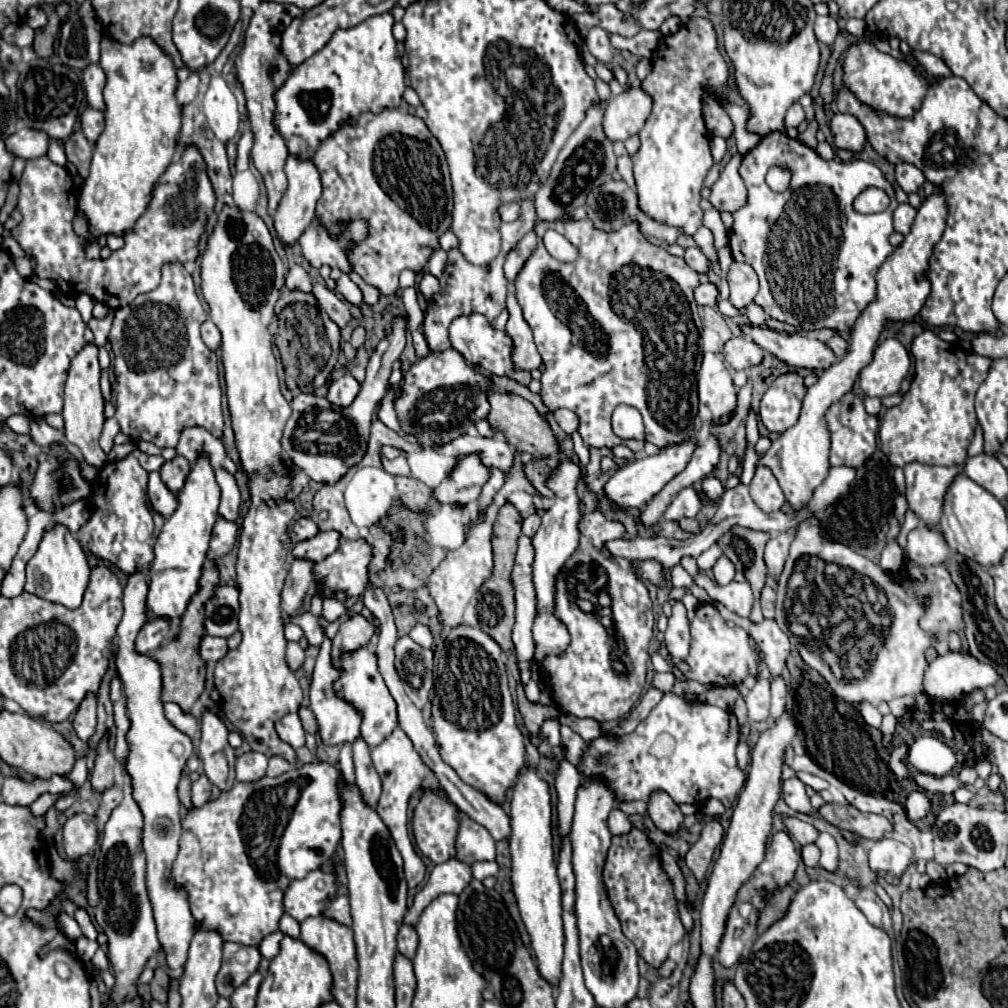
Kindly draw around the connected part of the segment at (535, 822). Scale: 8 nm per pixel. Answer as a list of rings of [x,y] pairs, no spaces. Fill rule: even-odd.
[[[522,769],[512,793],[512,887],[518,901],[520,915],[530,933],[530,945],[538,961],[540,975],[558,987],[562,977],[562,953],[564,953],[564,929],[562,929],[562,901],[560,883],[556,875],[556,861],[552,851],[552,805],[548,783],[538,777],[534,769]]]

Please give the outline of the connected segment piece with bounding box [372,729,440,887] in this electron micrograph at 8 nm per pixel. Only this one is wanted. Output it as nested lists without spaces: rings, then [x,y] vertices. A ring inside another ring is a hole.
[[[398,729],[392,731],[378,747],[372,749],[372,761],[374,761],[376,771],[382,777],[382,795],[380,795],[376,811],[392,833],[392,839],[394,839],[400,855],[404,859],[404,875],[408,879],[408,885],[412,887],[412,843],[410,843],[408,827],[406,827],[406,823],[408,823],[408,799],[418,787],[438,789],[440,783],[438,783],[436,775],[422,763],[420,755],[414,751],[414,745],[404,735],[404,731],[398,731]]]

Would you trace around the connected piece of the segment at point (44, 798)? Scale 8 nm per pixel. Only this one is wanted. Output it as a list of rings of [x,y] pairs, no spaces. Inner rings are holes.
[[[44,793],[44,795],[40,795],[32,805],[30,805],[30,809],[32,809],[32,813],[36,815],[36,817],[40,817],[40,815],[44,815],[54,803],[56,803],[56,799],[58,799],[60,795],[52,795],[52,793]]]

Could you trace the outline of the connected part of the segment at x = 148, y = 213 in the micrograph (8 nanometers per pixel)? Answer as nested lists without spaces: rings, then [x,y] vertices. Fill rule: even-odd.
[[[186,145],[182,149],[180,159],[170,163],[168,169],[160,175],[158,183],[152,189],[152,199],[146,211],[134,223],[134,227],[124,233],[124,247],[112,251],[108,259],[86,259],[84,241],[72,231],[72,219],[76,215],[76,197],[62,191],[62,167],[52,163],[48,157],[38,157],[38,159],[26,161],[26,169],[20,179],[18,209],[22,213],[22,221],[16,225],[16,229],[12,229],[12,237],[20,243],[24,253],[36,263],[34,273],[40,279],[54,281],[58,291],[62,291],[68,297],[78,297],[86,293],[94,301],[100,301],[110,309],[118,309],[132,303],[134,297],[156,289],[160,283],[162,267],[166,263],[186,263],[198,257],[198,241],[202,233],[206,231],[208,211],[214,209],[214,203],[216,203],[216,197],[206,173],[206,163],[196,145]]]

